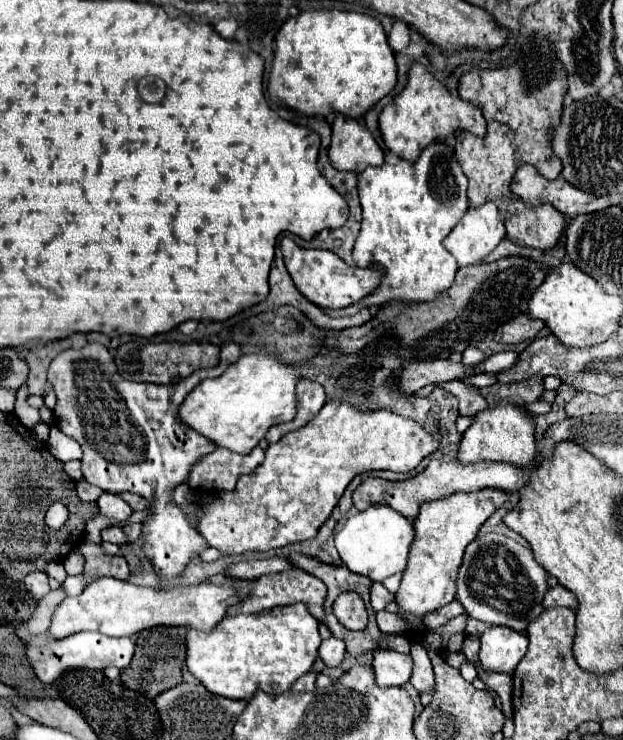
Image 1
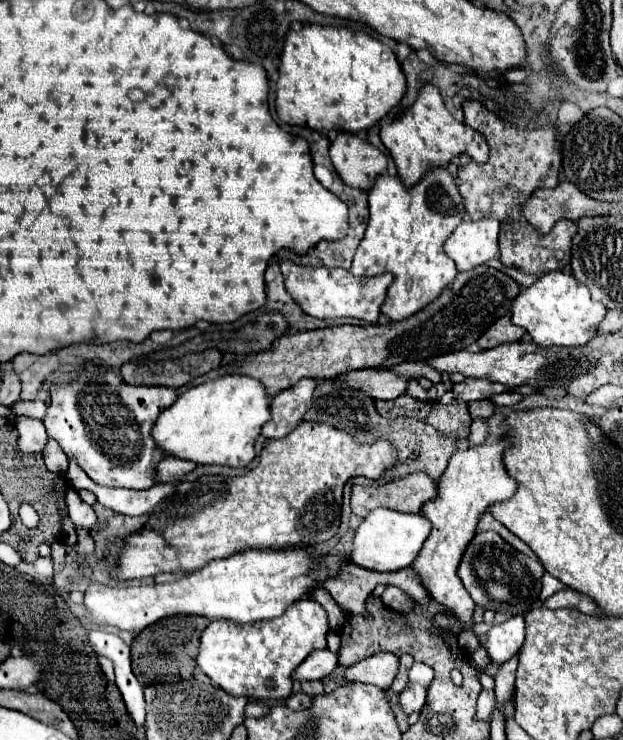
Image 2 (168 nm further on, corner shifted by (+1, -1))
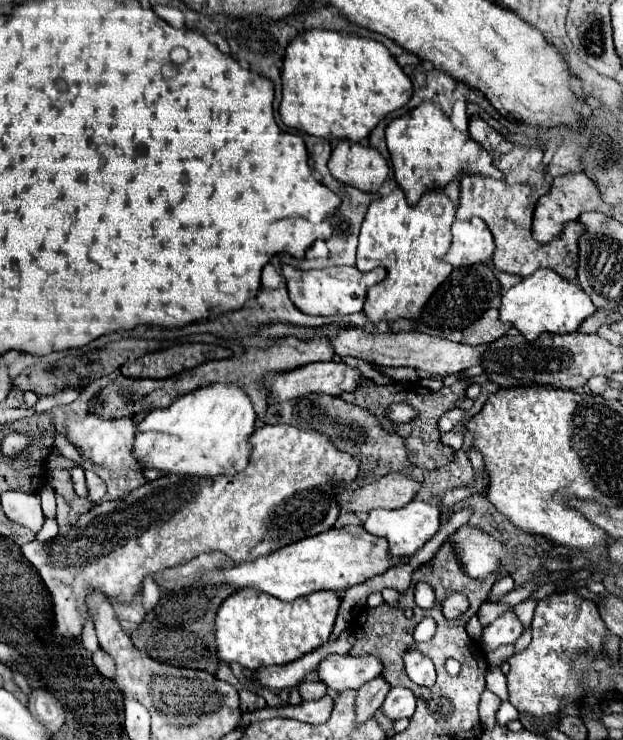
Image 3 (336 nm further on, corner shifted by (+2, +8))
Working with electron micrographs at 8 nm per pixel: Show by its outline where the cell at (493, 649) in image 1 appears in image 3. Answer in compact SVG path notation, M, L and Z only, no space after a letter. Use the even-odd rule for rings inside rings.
M505 611L489 627L485 627L483 631L485 651L493 651L501 645L511 645L521 637L521 633L523 633L523 627L517 615L513 611Z

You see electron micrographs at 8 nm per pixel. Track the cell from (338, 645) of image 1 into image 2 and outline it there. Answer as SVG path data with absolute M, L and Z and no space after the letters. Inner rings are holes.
M318 650L312 652L302 666L298 666L292 674L294 682L312 682L312 680L322 680L326 678L334 668L338 666L338 656L334 652L326 650Z

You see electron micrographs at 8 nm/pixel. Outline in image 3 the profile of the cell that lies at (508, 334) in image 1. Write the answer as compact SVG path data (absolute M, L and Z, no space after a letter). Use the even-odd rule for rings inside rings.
M489 309L483 313L483 317L475 323L471 323L463 331L463 343L467 345L481 345L481 343L493 343L495 339L503 337L513 325L507 325L499 319L497 309Z

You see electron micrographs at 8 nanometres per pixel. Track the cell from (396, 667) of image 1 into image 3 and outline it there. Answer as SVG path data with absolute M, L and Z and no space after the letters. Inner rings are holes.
M329 655L317 667L319 679L335 693L343 689L359 689L363 683L381 675L383 663L375 655Z

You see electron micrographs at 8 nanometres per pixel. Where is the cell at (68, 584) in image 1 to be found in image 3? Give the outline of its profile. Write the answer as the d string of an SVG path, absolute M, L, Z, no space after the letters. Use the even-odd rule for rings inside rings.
M85 619L87 623L83 625L83 635L81 635L81 641L85 645L85 649L89 653L93 653L95 649L99 649L99 643L97 643L97 635L95 635L95 625L93 625L93 619Z

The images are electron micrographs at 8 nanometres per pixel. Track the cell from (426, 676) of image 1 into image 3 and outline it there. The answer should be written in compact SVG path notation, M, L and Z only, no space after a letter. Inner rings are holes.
M391 687L391 691L387 693L381 709L383 713L397 721L401 717L411 717L415 713L415 695L411 693L411 689L407 687Z

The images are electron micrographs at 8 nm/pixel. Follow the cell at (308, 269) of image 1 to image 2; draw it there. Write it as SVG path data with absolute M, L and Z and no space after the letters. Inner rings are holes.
M288 260L280 264L280 272L284 276L284 286L292 300L314 318L360 318L374 324L380 316L380 306L386 298L388 284L392 280L390 273L384 273L371 278L356 278L350 270L344 268L310 268L310 266L296 266Z

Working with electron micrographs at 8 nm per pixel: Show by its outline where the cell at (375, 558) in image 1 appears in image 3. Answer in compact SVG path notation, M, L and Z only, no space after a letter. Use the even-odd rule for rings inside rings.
M411 501L401 509L373 509L369 511L363 529L375 537L383 537L389 543L391 557L411 557L417 549L421 549L439 529L441 517L439 507L425 501Z

